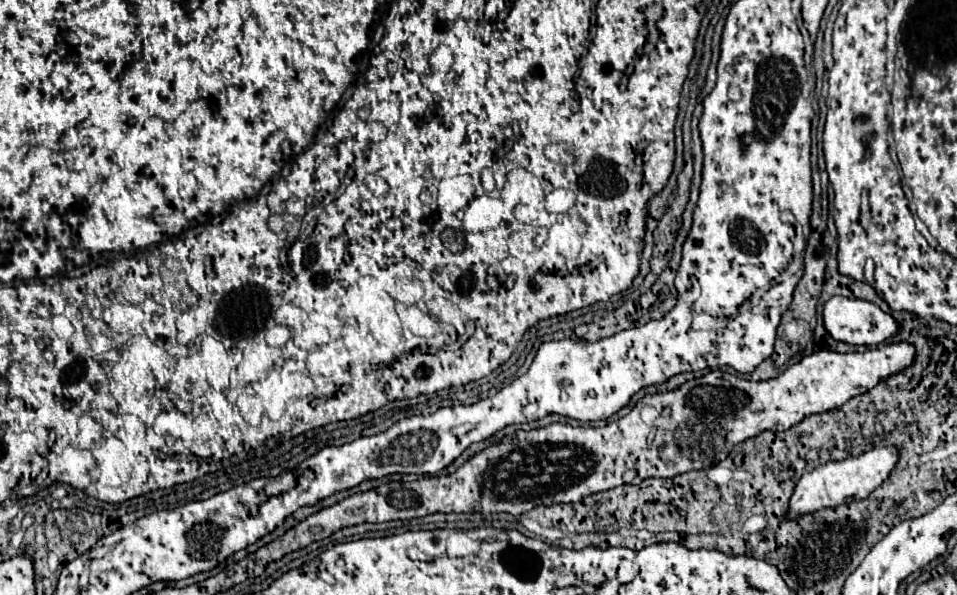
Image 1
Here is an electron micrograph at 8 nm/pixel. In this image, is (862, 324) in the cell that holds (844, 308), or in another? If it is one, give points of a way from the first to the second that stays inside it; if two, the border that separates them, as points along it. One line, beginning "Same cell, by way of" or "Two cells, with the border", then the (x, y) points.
Same cell, by way of (853, 317)

